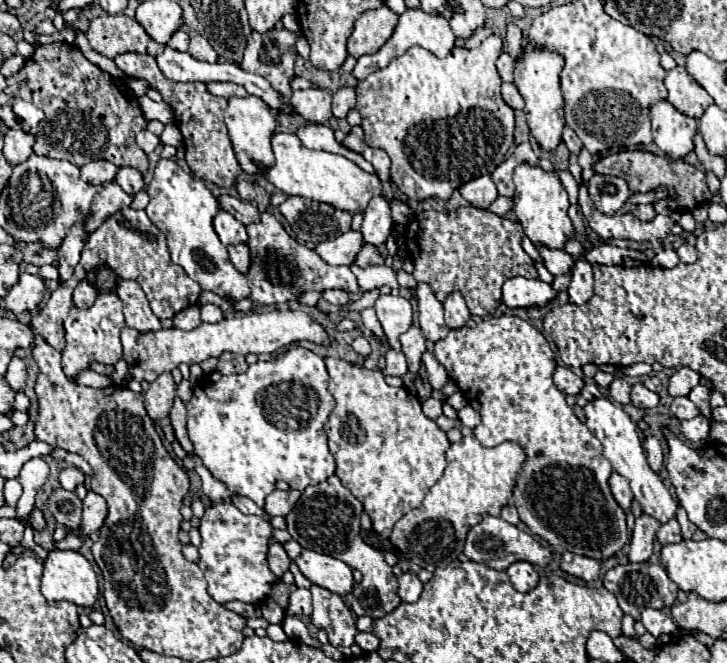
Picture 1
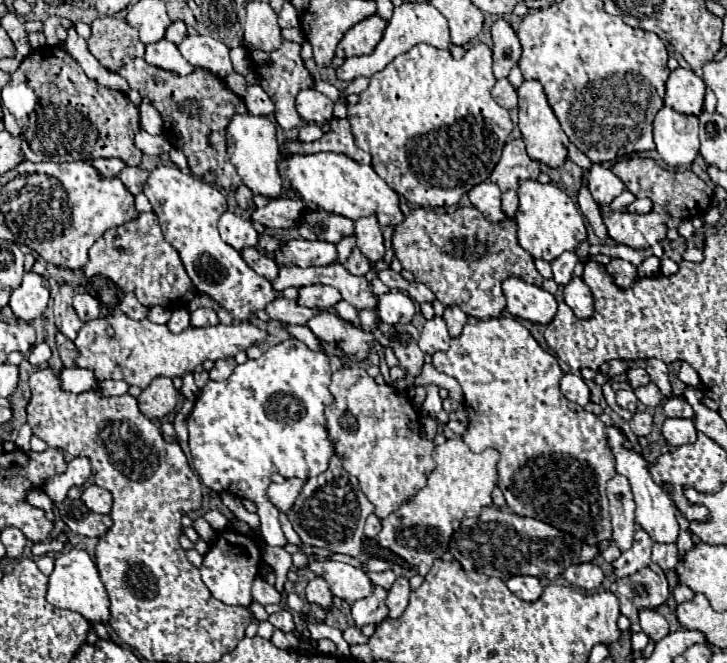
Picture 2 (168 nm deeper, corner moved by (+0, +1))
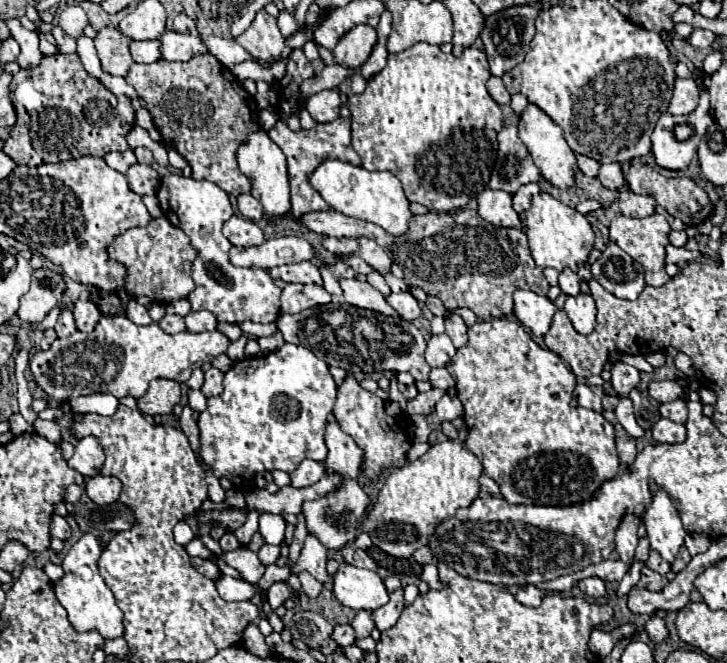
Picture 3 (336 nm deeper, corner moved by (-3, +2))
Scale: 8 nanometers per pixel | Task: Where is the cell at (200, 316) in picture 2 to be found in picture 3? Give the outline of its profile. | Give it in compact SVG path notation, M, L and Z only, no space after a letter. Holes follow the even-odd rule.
M195 311L195 313L189 313L185 317L185 323L187 323L187 329L191 333L201 333L201 331L215 331L217 329L217 317L209 311Z

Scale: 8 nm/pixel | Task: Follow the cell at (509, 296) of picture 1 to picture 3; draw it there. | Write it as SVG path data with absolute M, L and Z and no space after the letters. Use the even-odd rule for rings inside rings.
M517 289L513 299L515 299L515 317L535 335L543 337L549 331L553 313L557 311L555 303L549 297L537 295L529 289Z

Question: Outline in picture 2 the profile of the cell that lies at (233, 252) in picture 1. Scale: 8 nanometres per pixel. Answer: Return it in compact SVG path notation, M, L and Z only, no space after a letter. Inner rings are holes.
M244 248L240 254L242 254L242 258L246 260L246 264L248 264L254 272L258 272L260 276L264 276L264 278L268 278L268 280L274 280L274 278L278 276L278 272L280 272L278 264L276 264L274 260L270 260L268 256L262 256L256 248Z

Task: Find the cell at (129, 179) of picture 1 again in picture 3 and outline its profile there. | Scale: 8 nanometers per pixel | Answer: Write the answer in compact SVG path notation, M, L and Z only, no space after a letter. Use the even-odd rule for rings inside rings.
M131 165L125 173L129 187L137 195L155 195L159 187L159 173L151 165Z

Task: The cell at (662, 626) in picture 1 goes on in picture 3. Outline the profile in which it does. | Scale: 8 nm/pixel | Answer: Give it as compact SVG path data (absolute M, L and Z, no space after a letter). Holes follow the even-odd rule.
M651 615L649 621L645 623L645 631L649 635L649 639L653 643L661 643L665 637L667 637L667 627L665 627L665 621L657 615Z

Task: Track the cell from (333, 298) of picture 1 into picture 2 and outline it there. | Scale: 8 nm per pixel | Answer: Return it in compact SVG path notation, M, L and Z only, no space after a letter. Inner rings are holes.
M314 284L314 286L304 286L298 288L298 304L306 306L306 308L330 308L340 300L340 292L332 286L322 286L322 284Z

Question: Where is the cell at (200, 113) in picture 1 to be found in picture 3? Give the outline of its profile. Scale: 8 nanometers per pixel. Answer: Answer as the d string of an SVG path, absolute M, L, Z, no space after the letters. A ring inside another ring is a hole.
M197 55L187 63L169 63L169 61L155 61L149 65L133 63L125 81L135 87L137 95L151 111L155 127L163 135L163 143L177 149L187 159L187 163L193 169L191 175L193 179L207 179L235 197L251 191L249 179L237 167L235 151L251 131L259 129L257 105L255 99L241 87L241 83L225 65L221 65L213 55Z

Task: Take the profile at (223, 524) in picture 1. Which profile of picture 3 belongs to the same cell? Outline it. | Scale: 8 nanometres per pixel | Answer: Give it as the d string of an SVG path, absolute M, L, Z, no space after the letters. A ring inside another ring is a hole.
M221 575L219 579L215 579L215 587L221 599L225 601L249 601L257 593L257 587L247 583L243 577L235 579L235 577Z

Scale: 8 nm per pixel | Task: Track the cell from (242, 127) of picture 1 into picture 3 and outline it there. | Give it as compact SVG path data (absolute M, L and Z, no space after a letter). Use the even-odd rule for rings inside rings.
M257 129L247 135L247 139L237 149L237 163L239 163L241 173L251 181L251 185L255 185L259 189L265 215L269 215L271 219L279 219L285 213L289 213L289 209L291 209L289 181L287 181L287 171L285 171L287 161L285 161L283 151L269 139L269 133L265 129Z

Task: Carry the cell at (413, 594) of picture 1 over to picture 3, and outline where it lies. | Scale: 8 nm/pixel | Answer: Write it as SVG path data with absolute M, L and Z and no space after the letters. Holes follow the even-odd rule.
M403 589L391 591L391 593L389 593L389 603L373 611L377 629L379 629L379 631L387 631L387 629L391 629L391 627L397 623L397 619L399 619L399 615L401 615L403 607L405 607Z

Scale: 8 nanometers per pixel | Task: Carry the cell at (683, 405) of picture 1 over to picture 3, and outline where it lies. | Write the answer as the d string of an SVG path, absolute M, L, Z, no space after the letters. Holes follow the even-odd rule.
M675 399L675 401L669 401L669 403L661 403L659 411L661 411L661 417L667 417L667 419L677 421L677 423L685 423L685 419L689 415L687 403L683 399Z

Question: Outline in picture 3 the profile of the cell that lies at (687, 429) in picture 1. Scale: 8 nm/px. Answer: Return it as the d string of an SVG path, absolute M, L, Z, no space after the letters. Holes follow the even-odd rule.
M659 419L653 427L653 439L659 443L683 443L685 435L685 425L673 423L671 419Z

